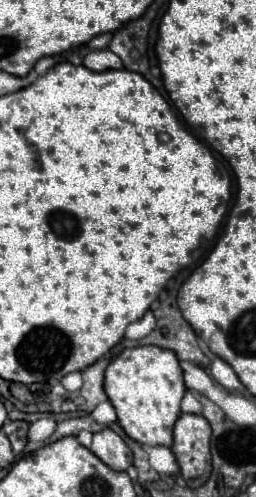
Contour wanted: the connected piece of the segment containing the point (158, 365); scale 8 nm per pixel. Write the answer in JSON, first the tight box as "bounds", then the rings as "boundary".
{"bounds":[104,346,186,446],"boundary":[[[138,346],[122,350],[106,368],[104,392],[112,402],[118,424],[132,440],[148,446],[170,446],[172,426],[180,416],[180,400],[186,392],[182,368],[172,350]]]}

